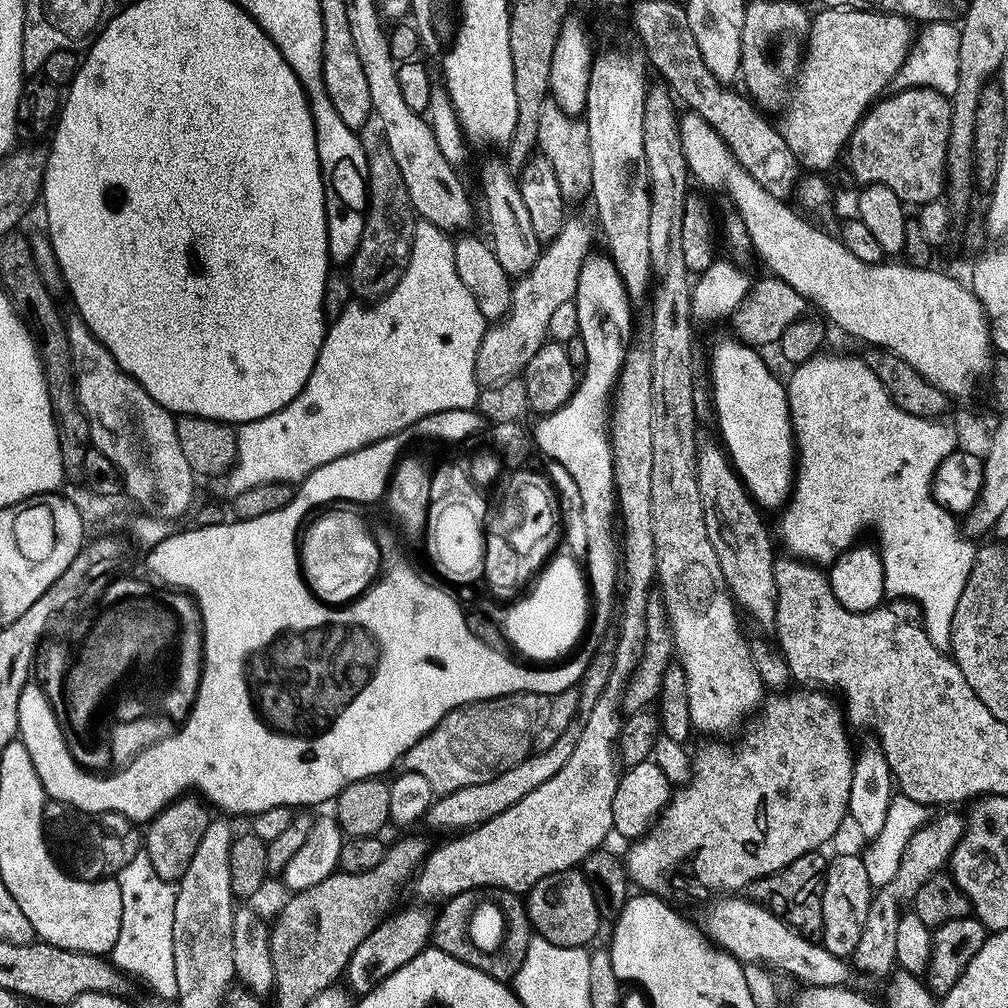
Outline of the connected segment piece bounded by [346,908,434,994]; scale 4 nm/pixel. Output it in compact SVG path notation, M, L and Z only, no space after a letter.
M406 908L397 916L389 915L361 942L348 959L346 969L347 987L353 993L371 992L380 981L385 980L394 970L406 966L418 953L429 947L434 936L434 916L424 908Z

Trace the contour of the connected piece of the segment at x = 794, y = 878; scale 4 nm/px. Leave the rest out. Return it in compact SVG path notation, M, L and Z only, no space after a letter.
M820 854L795 858L777 872L766 874L753 881L746 889L747 899L768 908L779 920L784 920L806 939L819 941L824 935L822 926L822 890L828 873L828 860Z

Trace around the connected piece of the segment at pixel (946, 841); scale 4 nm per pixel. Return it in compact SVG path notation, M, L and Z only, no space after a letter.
M948 810L945 812L948 813L936 820L934 818L927 821L917 831L911 842L909 842L894 878L886 885L875 889L870 902L870 914L866 914L866 926L862 930L862 938L858 940L858 946L850 957L857 973L860 971L865 972L868 976L884 976L884 978L888 978L892 976L894 969L897 967L894 946L898 935L898 922L902 913L905 911L906 906L913 903L919 887L949 863L954 846L961 840L961 835L964 833L965 819L952 813L955 811Z

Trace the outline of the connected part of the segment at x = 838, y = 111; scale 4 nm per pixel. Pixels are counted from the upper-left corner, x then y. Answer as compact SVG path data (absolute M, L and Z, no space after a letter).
M821 7L821 12L811 17L808 26L808 43L804 45L804 54L800 62L800 70L797 72L794 83L791 85L790 91L786 96L786 103L783 105L784 113L778 119L778 127L782 138L786 142L786 146L790 146L790 150L798 157L799 163L805 169L815 170L817 173L824 174L827 168L832 168L836 164L836 158L841 156L842 149L852 137L852 131L860 123L860 119L864 113L872 107L874 101L885 91L883 90L887 84L891 85L895 76L900 69L904 59L908 56L908 51L912 49L914 39L914 28L906 16L894 16L890 12L874 12L863 8L830 8Z

